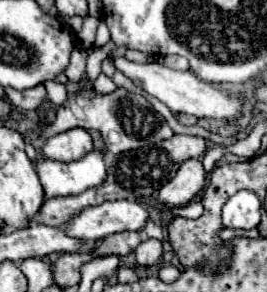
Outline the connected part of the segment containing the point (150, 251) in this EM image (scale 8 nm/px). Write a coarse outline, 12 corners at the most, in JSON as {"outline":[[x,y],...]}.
{"outline":[[145,239],[135,257],[139,265],[155,265],[163,241]]}

